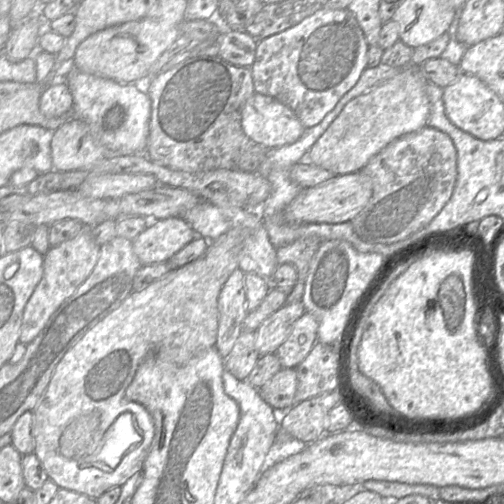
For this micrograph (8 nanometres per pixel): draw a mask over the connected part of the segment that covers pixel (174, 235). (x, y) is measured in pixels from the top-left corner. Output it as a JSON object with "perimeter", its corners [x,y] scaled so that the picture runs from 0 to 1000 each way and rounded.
{"perimeter":[[[361,431],[300,438],[262,478],[264,500],[282,526],[333,520],[387,470]]]}

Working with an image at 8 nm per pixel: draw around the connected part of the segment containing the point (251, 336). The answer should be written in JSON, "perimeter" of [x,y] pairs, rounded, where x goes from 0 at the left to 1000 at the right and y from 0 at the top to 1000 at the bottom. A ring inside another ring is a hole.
{"perimeter":[[[482,655],[444,712],[446,732],[474,754],[490,754],[516,704],[506,692],[508,659]]]}

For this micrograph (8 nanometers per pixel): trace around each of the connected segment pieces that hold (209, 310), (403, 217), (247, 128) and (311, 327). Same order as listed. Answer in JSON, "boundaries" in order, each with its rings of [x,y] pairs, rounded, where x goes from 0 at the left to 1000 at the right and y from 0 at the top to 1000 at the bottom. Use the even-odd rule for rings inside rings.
{"boundaries":[[[[458,450],[417,480],[409,500],[393,514],[339,534],[278,577],[262,577],[228,615],[179,651],[127,702],[87,782],[63,813],[62,851],[65,899],[85,923],[95,948],[117,968],[192,990],[212,972],[242,964],[262,942],[282,935],[308,847],[294,813],[282,802],[252,792],[250,772],[276,726],[302,702],[319,714],[367,724],[397,698],[425,688],[433,657],[433,585],[456,544],[472,532],[472,506],[492,470],[492,456],[486,450]],[[181,915],[202,915],[220,933],[177,925],[175,917]]],[[[847,248],[768,288],[718,339],[734,351],[740,381],[726,409],[694,440],[720,478],[778,484],[845,450],[891,399],[907,357],[907,298],[889,266]]],[[[510,185],[488,200],[480,216],[478,250],[496,282],[534,296],[583,284],[605,260],[573,212]]],[[[605,619],[581,645],[569,673],[546,698],[560,730],[585,730],[629,679],[631,637],[621,623]]]]}

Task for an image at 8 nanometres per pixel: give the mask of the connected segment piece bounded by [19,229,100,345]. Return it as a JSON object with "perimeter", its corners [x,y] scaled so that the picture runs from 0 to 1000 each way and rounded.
{"perimeter":[[[167,456],[151,470],[101,490],[87,506],[85,548],[50,605],[38,679],[58,683],[89,649],[103,623],[143,587],[188,530],[198,490]]]}

